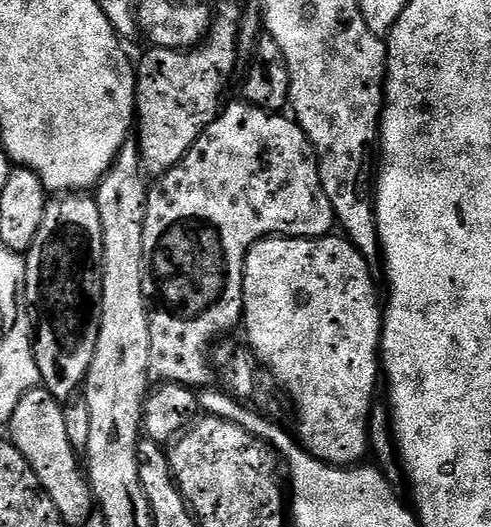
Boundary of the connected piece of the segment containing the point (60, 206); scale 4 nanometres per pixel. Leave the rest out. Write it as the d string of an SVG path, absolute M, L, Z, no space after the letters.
M53 197L46 208L42 228L38 230L32 249L27 251L26 261L26 294L34 307L34 318L38 323L34 330L34 349L40 363L42 382L64 404L72 400L67 398L74 397L79 386L81 389L87 383L100 335L100 309L104 291L104 236L102 216L98 212L95 197Z

